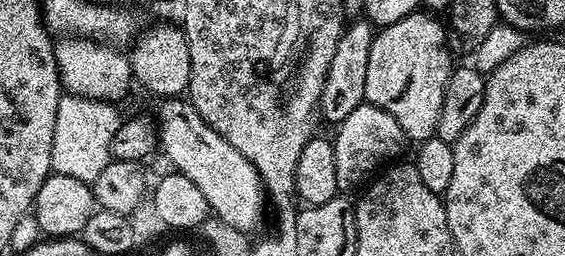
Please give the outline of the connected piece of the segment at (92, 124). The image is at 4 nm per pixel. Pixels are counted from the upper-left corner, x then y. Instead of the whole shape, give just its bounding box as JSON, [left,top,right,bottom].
[50,94,123,184]

